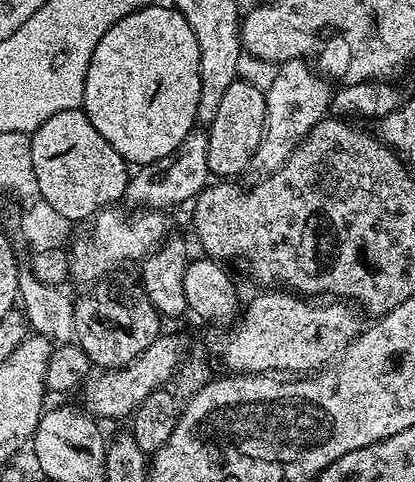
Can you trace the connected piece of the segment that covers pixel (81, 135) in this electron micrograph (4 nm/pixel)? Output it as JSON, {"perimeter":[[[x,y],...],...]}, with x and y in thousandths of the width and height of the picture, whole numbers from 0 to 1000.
{"perimeter":[[[198,226],[159,228],[157,232],[137,232],[128,241],[118,241],[118,249],[108,249],[108,257],[99,257],[87,266],[82,278],[72,280],[77,303],[80,353],[87,359],[92,388],[99,394],[99,407],[118,419],[120,429],[130,438],[142,440],[152,452],[164,452],[171,463],[188,465],[200,454],[224,448],[236,436],[255,436],[275,429],[284,411],[294,413],[306,400],[306,373],[311,367],[308,338],[296,334],[294,324],[277,313],[272,299],[263,299],[263,290],[253,290],[253,282],[243,282],[243,274],[234,274],[234,266],[224,266],[224,257],[200,234]]]}

